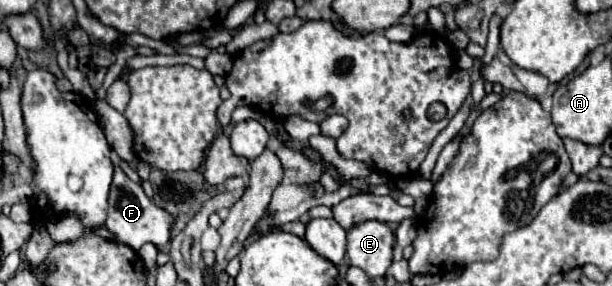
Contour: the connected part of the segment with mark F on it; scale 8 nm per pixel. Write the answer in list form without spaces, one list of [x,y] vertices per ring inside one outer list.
[[[118,165],[114,169],[114,181],[112,181],[108,203],[110,203],[110,207],[108,207],[108,217],[104,221],[104,227],[114,233],[118,243],[128,245],[134,251],[138,251],[144,243],[152,243],[156,247],[164,247],[170,243],[176,217],[170,215],[168,211],[164,211],[162,207],[158,207],[156,203],[152,203],[146,197],[144,189],[138,183],[134,183]]]

